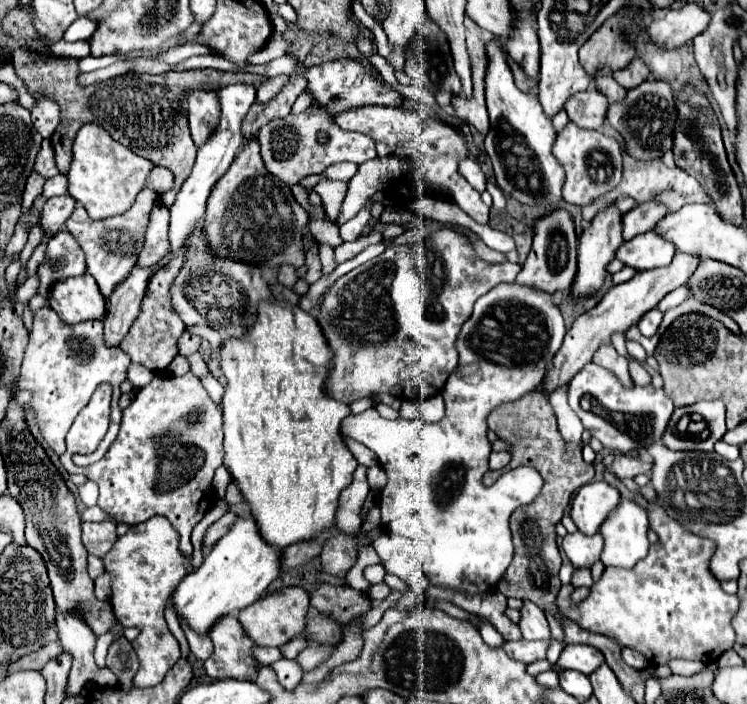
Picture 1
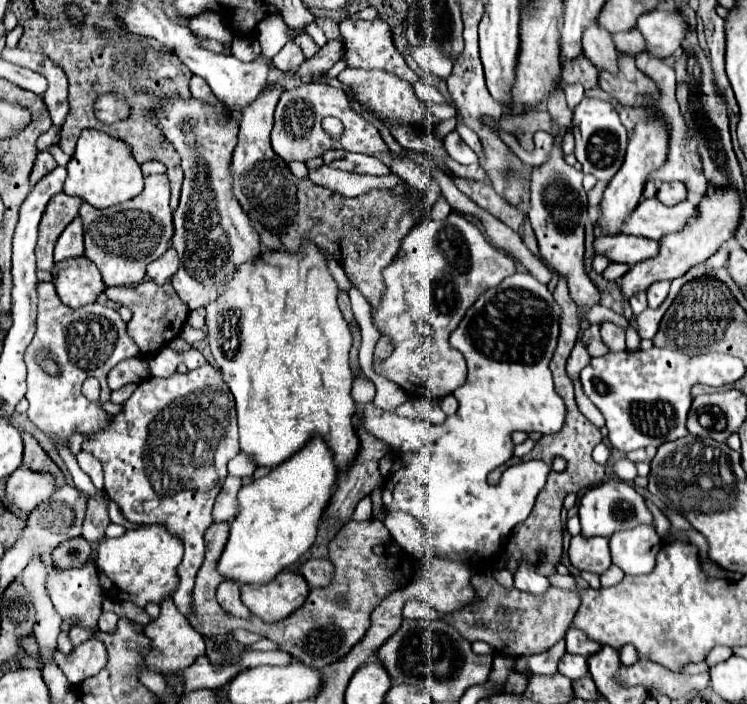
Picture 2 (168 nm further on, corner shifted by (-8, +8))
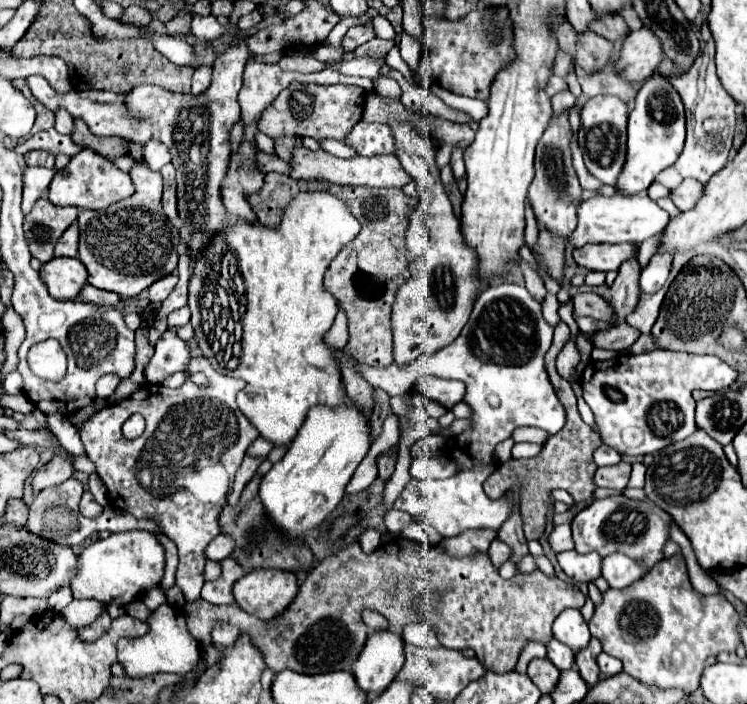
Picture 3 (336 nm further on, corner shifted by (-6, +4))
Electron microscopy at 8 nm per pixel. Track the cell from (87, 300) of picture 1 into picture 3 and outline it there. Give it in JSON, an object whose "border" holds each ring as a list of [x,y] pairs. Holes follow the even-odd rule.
{"border":[[[53,257],[41,265],[39,275],[55,299],[75,299],[87,283],[85,265],[75,257]]]}

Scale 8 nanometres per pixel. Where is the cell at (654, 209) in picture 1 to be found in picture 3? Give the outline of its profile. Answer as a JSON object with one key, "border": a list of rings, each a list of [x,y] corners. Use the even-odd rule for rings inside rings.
{"border":[[[683,179],[683,183],[671,191],[671,201],[681,209],[689,211],[703,195],[703,185],[695,179]]]}

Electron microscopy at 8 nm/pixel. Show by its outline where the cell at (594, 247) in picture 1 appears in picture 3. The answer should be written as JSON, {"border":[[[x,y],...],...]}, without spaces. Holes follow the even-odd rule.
{"border":[[[655,71],[639,89],[633,111],[629,113],[627,161],[619,175],[617,189],[621,195],[643,193],[669,165],[673,165],[685,143],[685,109],[675,87],[671,87],[665,73]]]}

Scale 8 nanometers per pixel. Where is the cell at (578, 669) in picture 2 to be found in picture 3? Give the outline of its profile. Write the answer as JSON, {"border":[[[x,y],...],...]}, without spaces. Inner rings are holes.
{"border":[[[555,637],[547,643],[547,657],[559,671],[565,671],[575,663],[575,653],[565,643],[559,643]]]}

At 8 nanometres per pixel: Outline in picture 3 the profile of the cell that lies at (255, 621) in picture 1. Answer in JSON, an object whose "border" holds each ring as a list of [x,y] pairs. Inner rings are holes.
{"border":[[[253,569],[235,581],[233,597],[243,611],[269,621],[293,603],[297,589],[297,575],[291,571]]]}

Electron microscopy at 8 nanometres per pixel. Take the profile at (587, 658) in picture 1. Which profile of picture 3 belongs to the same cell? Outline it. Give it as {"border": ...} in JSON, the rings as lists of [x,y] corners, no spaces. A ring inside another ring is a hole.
{"border":[[[567,609],[561,611],[559,617],[553,623],[553,635],[567,643],[573,651],[579,651],[583,647],[587,647],[591,635],[589,635],[589,627],[581,615],[579,609]]]}

